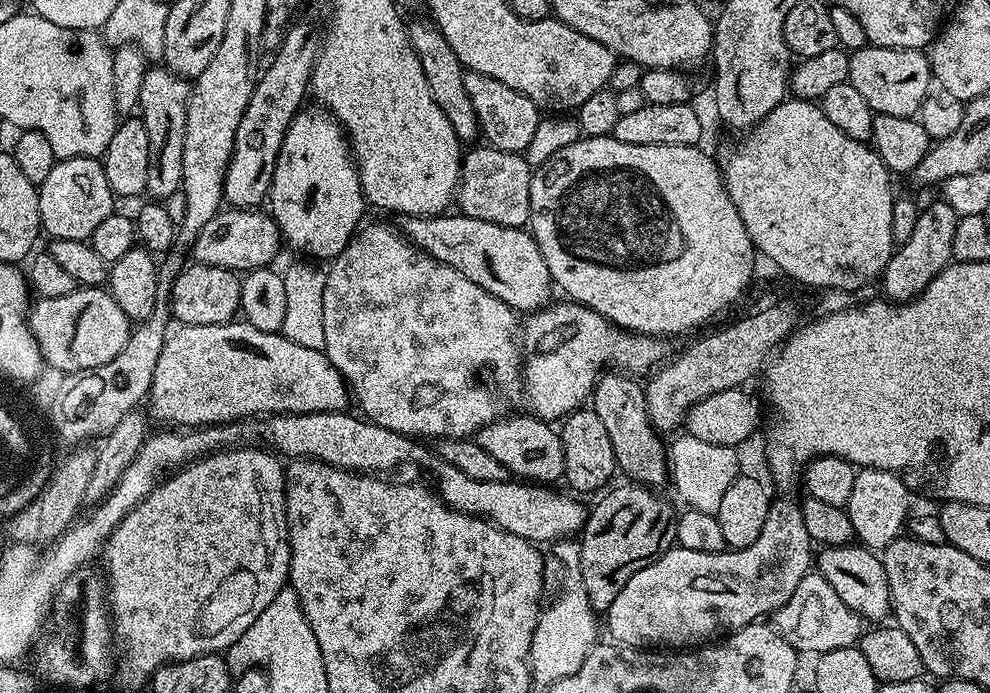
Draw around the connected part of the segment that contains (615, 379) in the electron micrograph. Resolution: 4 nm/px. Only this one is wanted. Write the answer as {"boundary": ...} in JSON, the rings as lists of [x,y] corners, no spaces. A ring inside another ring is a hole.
{"boundary":[[[608,370],[596,381],[590,397],[590,407],[602,418],[606,434],[610,434],[610,446],[614,446],[616,467],[625,472],[629,481],[641,486],[660,486],[669,479],[666,444],[660,441],[661,433],[653,427],[648,416],[645,389],[631,375],[620,370]]]}

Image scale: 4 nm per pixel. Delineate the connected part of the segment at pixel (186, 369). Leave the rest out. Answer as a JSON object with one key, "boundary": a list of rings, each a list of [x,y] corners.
{"boundary":[[[229,322],[218,325],[183,325],[177,327],[169,335],[168,341],[162,346],[162,354],[158,354],[158,366],[154,366],[154,382],[146,397],[146,408],[150,416],[150,411],[152,411],[153,418],[160,423],[160,426],[175,426],[177,429],[183,430],[186,428],[203,428],[210,424],[231,424],[256,418],[261,414],[269,417],[277,414],[298,414],[301,416],[315,412],[342,412],[349,407],[348,400],[350,404],[348,383],[342,378],[342,374],[338,374],[338,370],[332,365],[330,358],[323,350],[310,346],[298,346],[298,342],[290,342],[290,338],[286,338],[280,332],[254,330],[254,326],[243,322]]]}

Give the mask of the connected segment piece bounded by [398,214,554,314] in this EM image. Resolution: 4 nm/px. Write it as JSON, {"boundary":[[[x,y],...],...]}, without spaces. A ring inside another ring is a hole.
{"boundary":[[[459,214],[400,216],[398,222],[400,235],[414,247],[421,248],[430,254],[430,258],[458,270],[458,274],[466,274],[470,282],[482,286],[482,290],[494,294],[494,298],[506,302],[506,306],[517,313],[531,314],[553,299],[552,275],[531,231],[498,226],[494,222],[482,222],[482,218]]]}

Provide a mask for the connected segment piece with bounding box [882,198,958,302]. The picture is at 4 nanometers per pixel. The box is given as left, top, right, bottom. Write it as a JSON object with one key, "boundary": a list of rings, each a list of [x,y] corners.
{"boundary":[[[936,198],[929,208],[920,208],[918,222],[914,226],[914,234],[906,243],[899,245],[893,251],[892,261],[884,268],[882,285],[884,284],[883,295],[892,302],[907,302],[926,290],[930,282],[943,268],[953,263],[952,243],[954,242],[954,230],[958,213],[942,198]]]}

